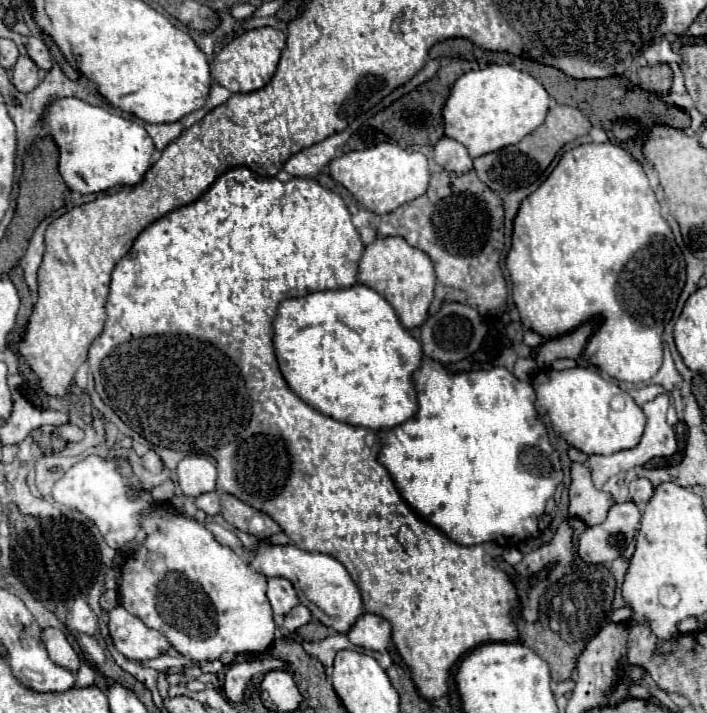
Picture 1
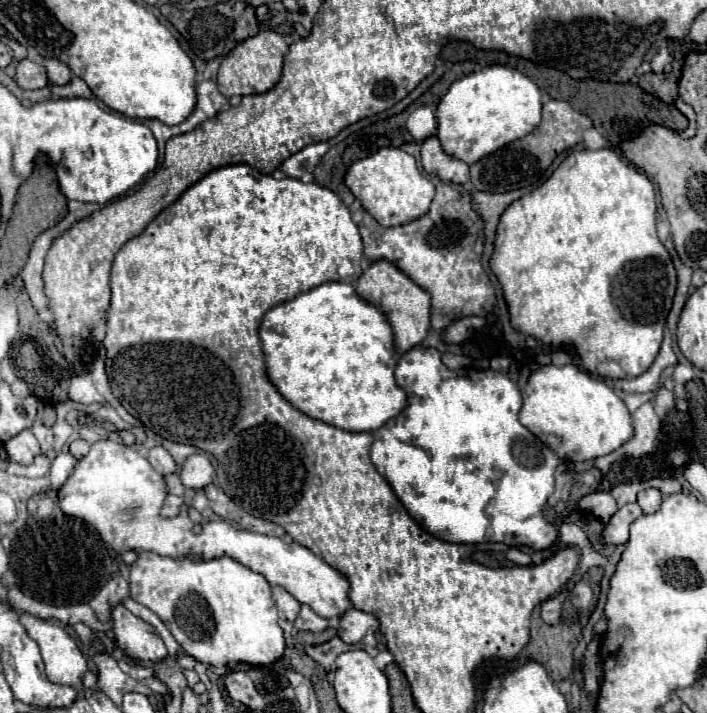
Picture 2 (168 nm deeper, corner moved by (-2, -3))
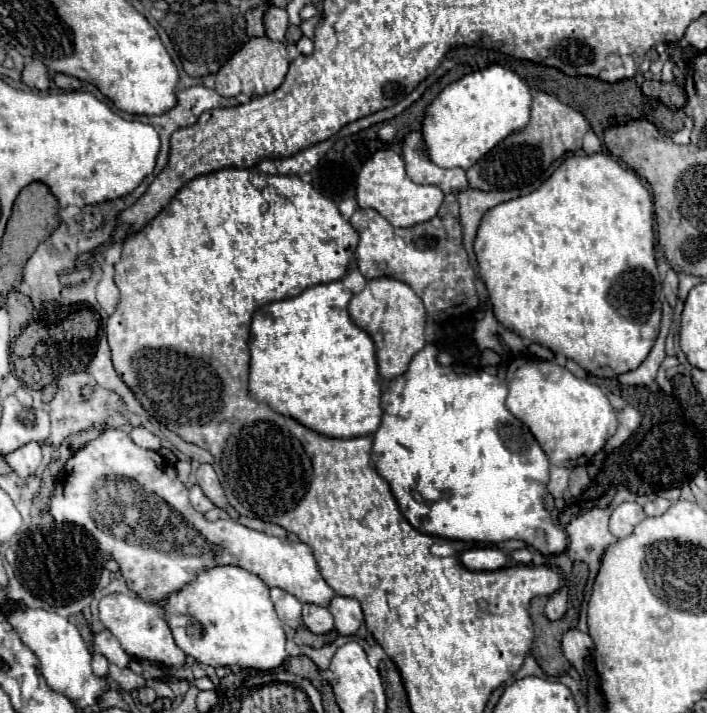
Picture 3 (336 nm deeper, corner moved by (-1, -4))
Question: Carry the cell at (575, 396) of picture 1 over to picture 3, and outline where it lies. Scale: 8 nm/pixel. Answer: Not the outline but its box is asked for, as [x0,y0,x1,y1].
[505,356,617,466]

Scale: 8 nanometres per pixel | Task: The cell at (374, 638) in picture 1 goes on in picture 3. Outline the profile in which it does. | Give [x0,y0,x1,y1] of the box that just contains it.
[331,596,363,636]

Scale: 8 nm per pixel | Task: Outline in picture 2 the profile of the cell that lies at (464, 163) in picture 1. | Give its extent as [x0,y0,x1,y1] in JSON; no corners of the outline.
[420,137,470,185]

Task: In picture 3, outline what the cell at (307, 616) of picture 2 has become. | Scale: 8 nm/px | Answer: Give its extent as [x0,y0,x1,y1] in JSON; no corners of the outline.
[303,604,333,634]

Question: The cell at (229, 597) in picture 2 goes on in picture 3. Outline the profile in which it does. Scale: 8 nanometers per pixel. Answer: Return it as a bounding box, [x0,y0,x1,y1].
[157,566,287,672]

